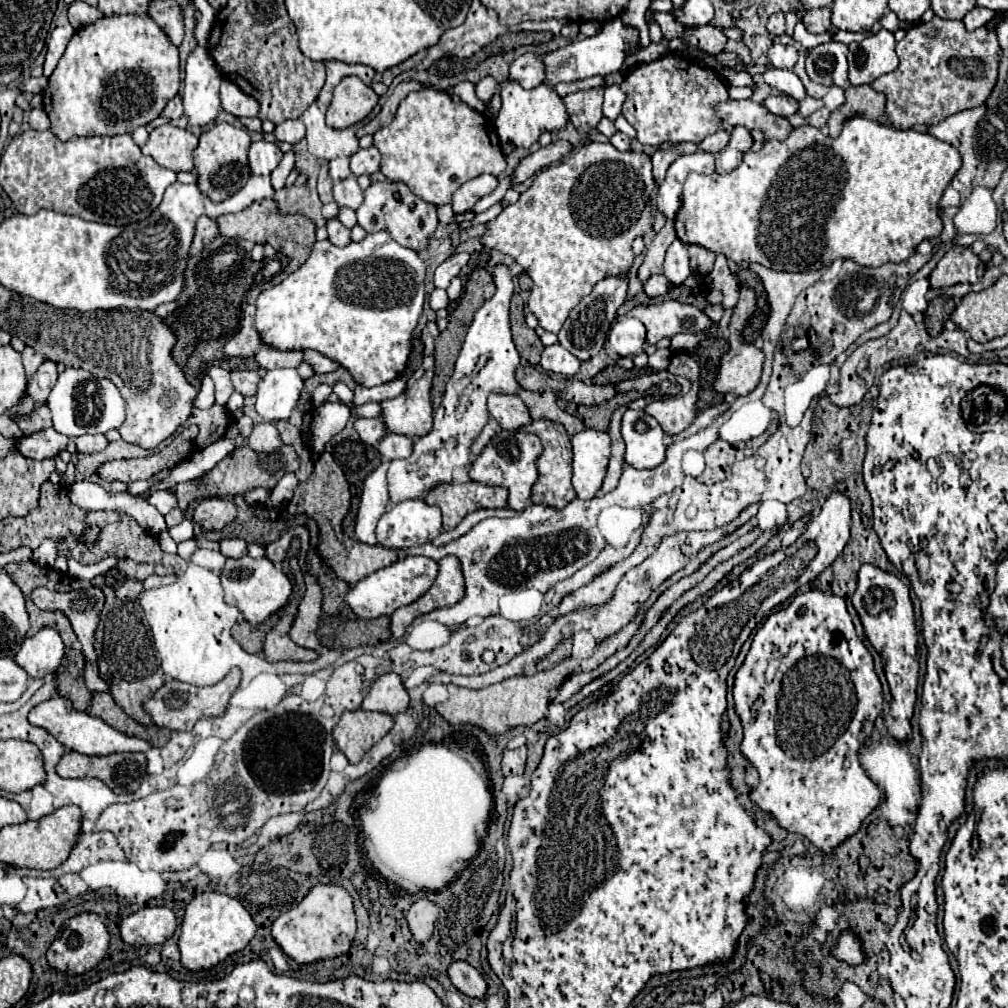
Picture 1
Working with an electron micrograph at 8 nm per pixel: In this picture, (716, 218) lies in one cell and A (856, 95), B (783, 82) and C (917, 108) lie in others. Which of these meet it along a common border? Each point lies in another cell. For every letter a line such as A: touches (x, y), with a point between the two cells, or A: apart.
A: touches (850, 118)
B: apart
C: touches (897, 128)

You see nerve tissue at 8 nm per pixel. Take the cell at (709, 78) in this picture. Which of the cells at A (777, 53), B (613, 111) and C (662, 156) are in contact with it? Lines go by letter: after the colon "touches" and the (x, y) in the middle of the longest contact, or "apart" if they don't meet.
A: apart
B: touches (625, 97)
C: touches (678, 142)

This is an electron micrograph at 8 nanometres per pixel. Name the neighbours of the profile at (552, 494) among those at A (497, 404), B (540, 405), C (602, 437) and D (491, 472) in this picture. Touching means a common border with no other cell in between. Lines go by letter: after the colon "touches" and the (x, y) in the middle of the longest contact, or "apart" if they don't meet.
A: touches (524, 424)
B: touches (554, 422)
C: touches (570, 467)
D: touches (536, 460)

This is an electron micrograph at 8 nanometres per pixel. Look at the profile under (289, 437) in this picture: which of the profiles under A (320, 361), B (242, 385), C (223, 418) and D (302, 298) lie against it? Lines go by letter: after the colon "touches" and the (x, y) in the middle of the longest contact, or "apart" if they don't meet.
A: touches (328, 372)
B: apart
C: apart
D: touches (349, 373)

